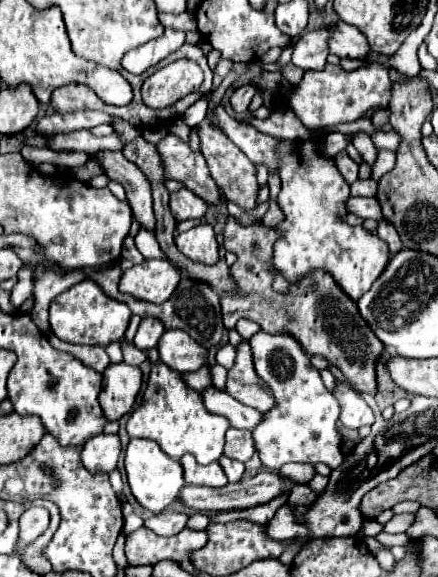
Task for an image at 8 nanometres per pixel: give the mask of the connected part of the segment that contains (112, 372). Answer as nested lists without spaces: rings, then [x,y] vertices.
[[[124,362],[110,364],[104,372],[104,388],[100,392],[100,406],[106,420],[120,420],[136,402],[142,386],[142,372]]]

